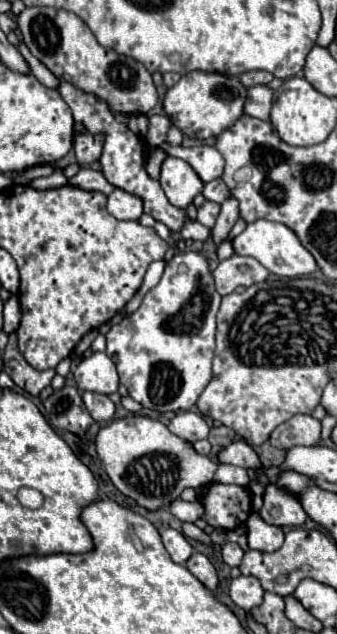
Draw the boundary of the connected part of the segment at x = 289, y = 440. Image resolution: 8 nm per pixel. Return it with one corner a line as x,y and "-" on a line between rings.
297,414
273,430
269,444
279,450
289,450
293,446
315,446
319,444
319,436
321,422
313,416

